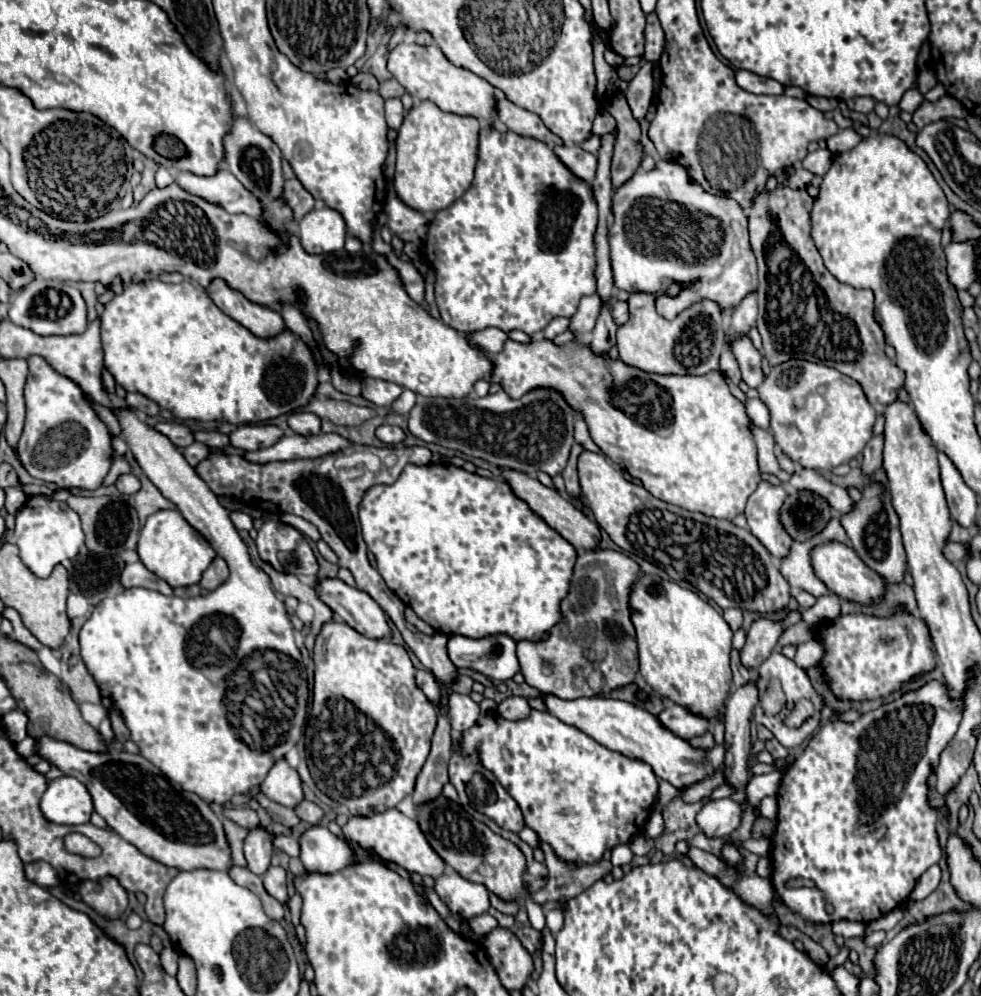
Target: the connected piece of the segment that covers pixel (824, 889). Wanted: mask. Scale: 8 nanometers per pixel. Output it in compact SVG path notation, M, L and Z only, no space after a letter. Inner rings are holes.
M928 682L920 690L912 690L902 694L898 700L882 704L880 708L862 714L856 722L828 722L824 724L808 742L806 750L796 758L796 762L784 772L780 790L778 790L778 822L776 830L770 838L772 842L772 852L770 852L770 862L772 862L772 882L774 888L780 896L780 900L796 914L800 914L804 920L812 924L832 924L838 920L856 920L856 922L872 922L878 920L880 916L892 912L894 908L900 908L904 900L908 900L916 880L932 866L938 864L942 858L942 848L938 842L938 810L930 806L928 800L928 778L930 774L938 768L940 752L948 746L952 736L956 734L956 728L960 724L960 708L948 700L948 692L944 692L944 682ZM790 878L800 878L804 882L802 886L796 888L786 888L784 884Z

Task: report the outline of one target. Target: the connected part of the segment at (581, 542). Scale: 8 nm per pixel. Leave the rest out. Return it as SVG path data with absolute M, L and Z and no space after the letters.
M504 470L504 480L512 486L514 494L522 500L528 502L528 506L546 520L548 526L552 526L562 538L566 538L574 548L582 548L582 550L594 550L598 548L600 542L600 528L594 520L590 520L578 506L574 506L570 500L566 500L562 494L558 494L552 488L546 488L542 482L538 482L536 478L530 478L526 474L514 472L514 470Z

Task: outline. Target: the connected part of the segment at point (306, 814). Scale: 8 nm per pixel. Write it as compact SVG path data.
M304 798L304 800L302 800L294 810L296 810L298 818L304 820L304 822L308 822L308 824L318 824L318 822L322 820L322 816L324 816L322 808L320 808L318 804L306 800L306 798Z

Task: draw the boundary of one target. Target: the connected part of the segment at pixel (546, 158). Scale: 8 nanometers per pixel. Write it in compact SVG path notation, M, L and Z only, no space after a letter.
M494 124L484 126L480 130L480 142L478 142L478 162L476 162L476 172L474 172L474 180L472 186L464 192L462 198L458 198L450 208L436 212L434 220L430 222L430 232L428 232L428 242L426 242L426 258L432 264L434 272L436 272L436 306L440 310L442 320L456 328L458 332L470 334L470 332L478 332L484 328L500 328L504 332L510 330L522 330L530 336L542 332L546 328L546 324L556 318L556 316L566 316L570 318L572 312L576 312L578 302L582 296L596 292L596 246L594 246L594 234L596 234L596 226L598 226L598 208L596 208L596 200L592 194L592 186L584 180L580 180L578 176L574 176L562 162L560 158L554 154L554 150L550 146L546 146L544 142L536 140L536 138L528 138L528 136L520 136L516 132L502 132L498 130Z

